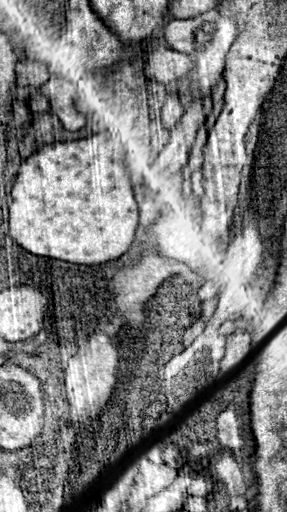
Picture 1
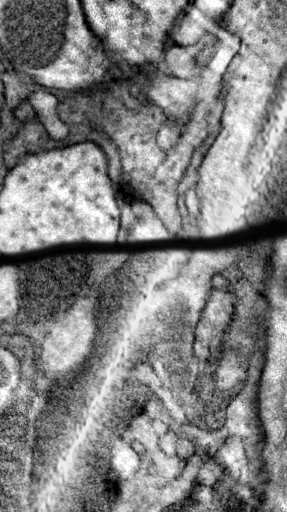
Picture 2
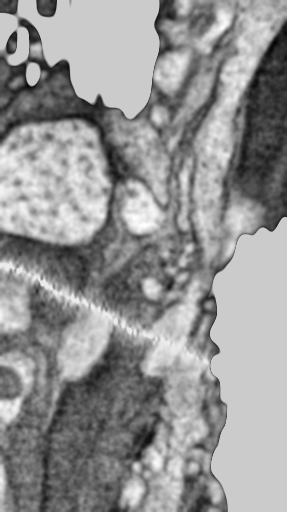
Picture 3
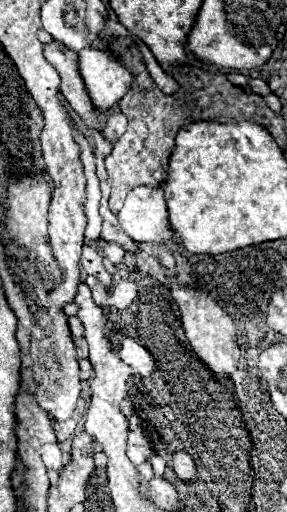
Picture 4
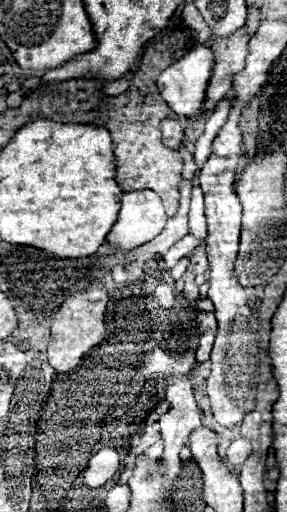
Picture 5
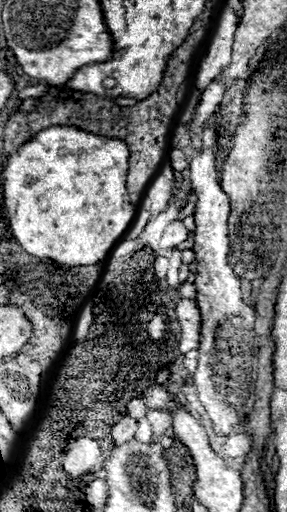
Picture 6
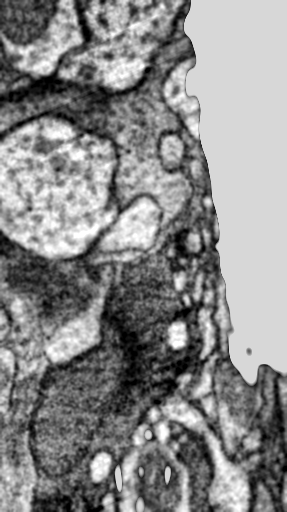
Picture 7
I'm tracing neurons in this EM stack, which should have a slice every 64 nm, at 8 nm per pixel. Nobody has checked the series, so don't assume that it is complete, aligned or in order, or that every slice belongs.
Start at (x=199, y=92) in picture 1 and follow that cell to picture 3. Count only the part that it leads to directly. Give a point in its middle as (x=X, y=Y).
(x=213, y=17)

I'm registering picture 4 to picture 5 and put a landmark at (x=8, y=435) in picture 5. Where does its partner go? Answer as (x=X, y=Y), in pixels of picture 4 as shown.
(x=278, y=435)

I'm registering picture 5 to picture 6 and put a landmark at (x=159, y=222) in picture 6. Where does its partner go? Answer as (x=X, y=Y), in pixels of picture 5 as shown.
(x=173, y=229)

